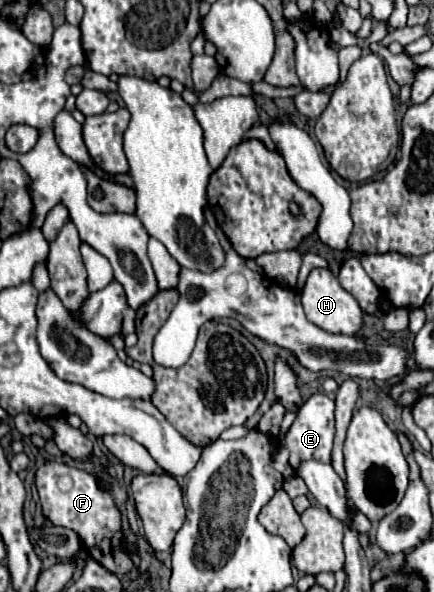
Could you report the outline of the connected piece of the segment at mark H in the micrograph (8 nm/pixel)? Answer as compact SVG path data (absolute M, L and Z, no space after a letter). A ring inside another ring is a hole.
M315 268L307 282L305 288L301 292L301 300L303 300L303 308L305 308L305 316L309 322L313 322L315 326L319 326L325 332L331 334L345 334L345 336L355 336L361 328L363 328L363 310L359 306L359 302L341 288L339 280L331 274L331 270L325 268Z

